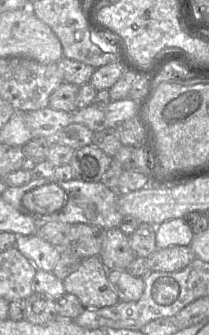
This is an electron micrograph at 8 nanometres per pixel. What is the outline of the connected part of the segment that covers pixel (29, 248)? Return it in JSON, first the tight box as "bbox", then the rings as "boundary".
{"bbox":[16,234,60,272],"boundary":[[[38,234],[17,235],[16,248],[39,270],[53,272],[60,257],[60,249]]]}

